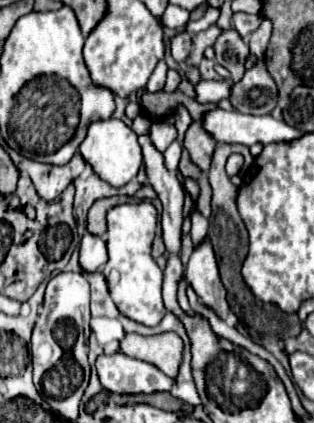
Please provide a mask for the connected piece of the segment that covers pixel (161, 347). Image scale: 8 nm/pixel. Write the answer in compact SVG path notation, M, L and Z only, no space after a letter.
M164 332L158 336L140 336L140 334L126 334L120 342L120 352L130 358L148 362L162 370L166 376L176 378L178 366L182 360L182 340L178 334Z

